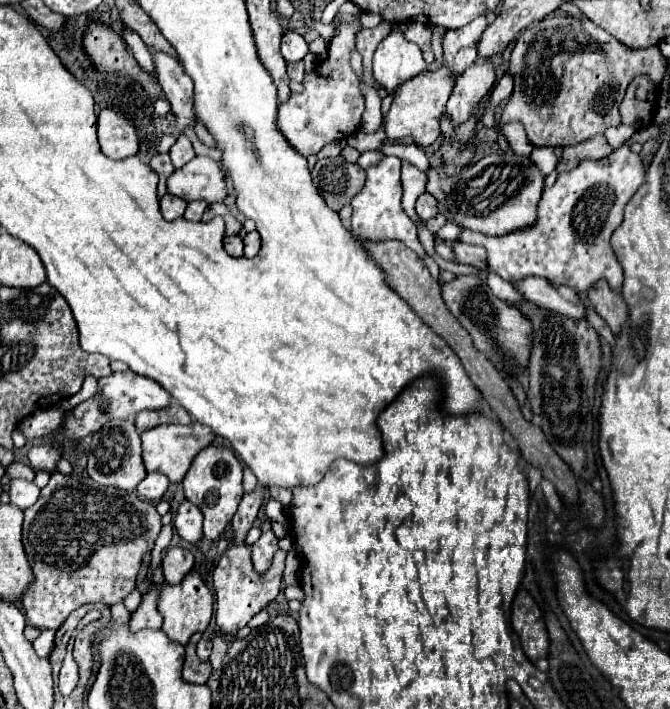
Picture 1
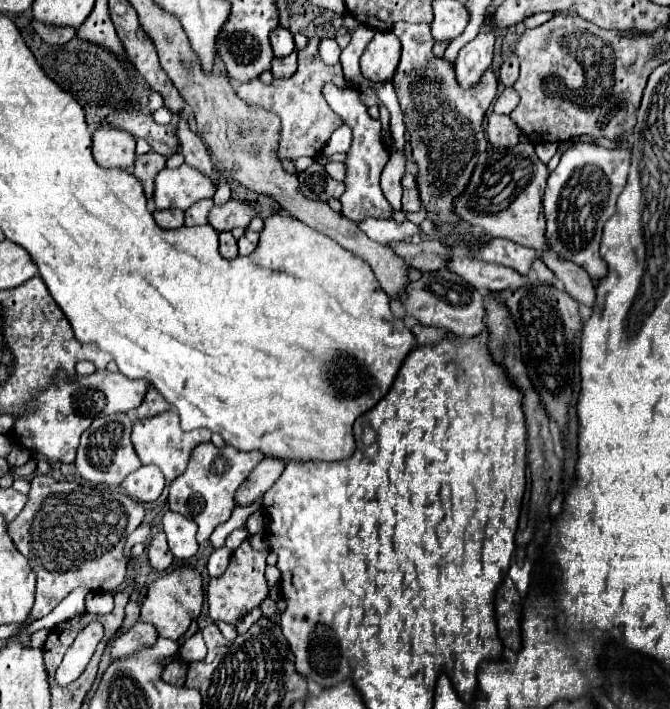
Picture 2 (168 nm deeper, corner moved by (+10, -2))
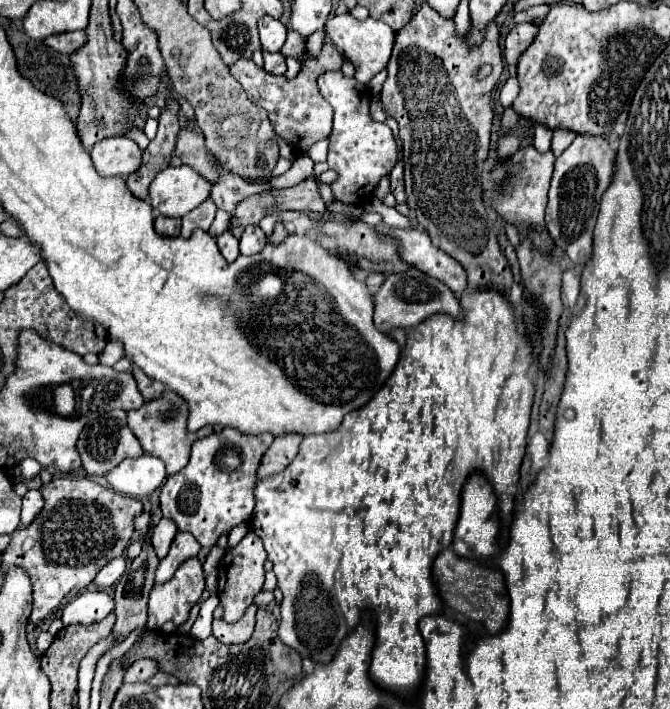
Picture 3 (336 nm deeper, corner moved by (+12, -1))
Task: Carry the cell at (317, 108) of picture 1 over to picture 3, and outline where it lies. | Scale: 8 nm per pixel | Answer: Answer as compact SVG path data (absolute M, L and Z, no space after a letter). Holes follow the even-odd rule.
M324 42L318 56L312 58L312 56L308 56L308 52L304 54L302 68L300 68L300 72L294 78L268 74L266 70L260 70L252 60L244 60L244 58L240 62L232 64L230 72L242 84L242 88L248 94L248 98L252 102L256 102L258 106L268 110L276 134L280 138L284 138L296 150L296 158L294 158L294 162L290 166L290 170L286 170L280 176L272 176L268 180L272 190L282 190L282 188L296 186L304 178L308 178L312 174L314 162L308 156L308 148L314 142L318 142L322 138L328 138L330 132L332 132L332 108L328 106L328 102L324 102L324 98L320 98L320 94L316 90L316 78L322 76L328 70L340 70L342 62L344 60L342 60L340 52L332 46L332 42Z

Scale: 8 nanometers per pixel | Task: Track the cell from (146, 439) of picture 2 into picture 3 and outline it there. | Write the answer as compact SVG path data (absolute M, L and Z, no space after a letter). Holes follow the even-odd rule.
M172 390L164 392L164 396L158 400L146 402L140 410L128 412L128 426L136 434L136 438L140 440L142 450L146 454L160 458L166 464L168 476L180 472L188 464L190 446L194 440L212 434L212 426L204 426L198 432L188 432L186 430L186 418L188 418L188 406L184 406L184 400L178 394L174 394Z

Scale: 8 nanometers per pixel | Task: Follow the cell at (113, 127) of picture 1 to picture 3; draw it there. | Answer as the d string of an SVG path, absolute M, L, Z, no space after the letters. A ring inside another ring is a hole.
M112 136L100 140L90 156L100 176L128 176L140 168L142 150L128 136Z

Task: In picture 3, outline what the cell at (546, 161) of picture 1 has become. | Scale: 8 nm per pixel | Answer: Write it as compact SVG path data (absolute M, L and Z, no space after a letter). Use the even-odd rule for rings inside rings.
M534 124L534 148L538 152L548 152L550 150L550 140L552 140L552 130L546 126Z

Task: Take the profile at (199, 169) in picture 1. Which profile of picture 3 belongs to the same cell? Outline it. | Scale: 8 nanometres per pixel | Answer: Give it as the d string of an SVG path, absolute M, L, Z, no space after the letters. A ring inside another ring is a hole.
M168 166L150 186L150 204L162 216L182 218L210 196L212 184L190 166Z

